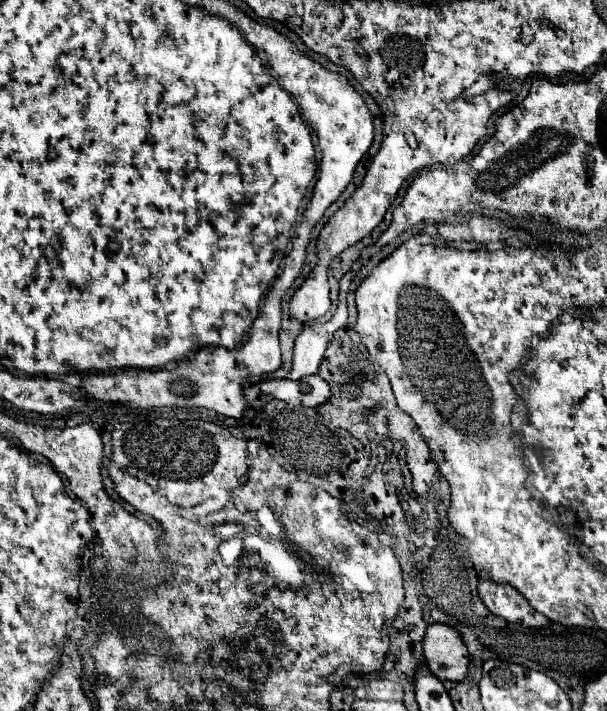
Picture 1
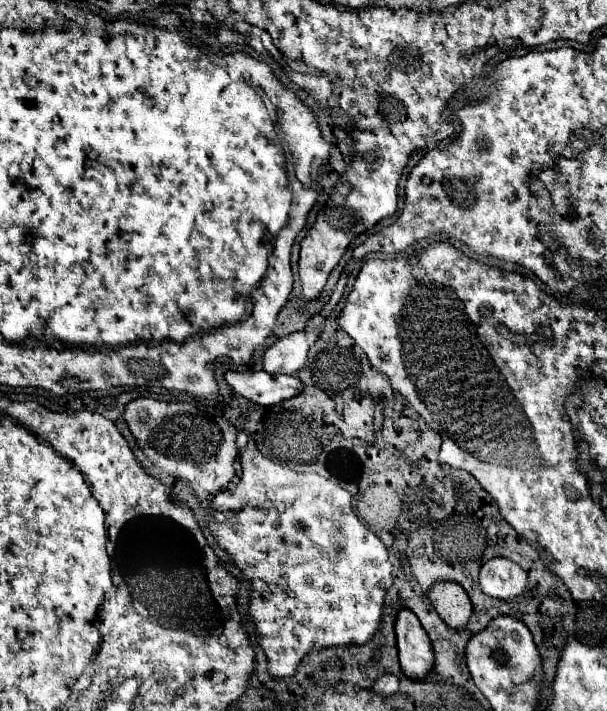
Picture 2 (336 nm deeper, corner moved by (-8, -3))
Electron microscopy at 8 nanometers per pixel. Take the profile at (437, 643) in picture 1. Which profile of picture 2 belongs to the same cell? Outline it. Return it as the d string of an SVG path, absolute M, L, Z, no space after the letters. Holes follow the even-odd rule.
M438 582L430 590L430 600L440 618L452 630L464 630L472 616L472 604L462 586L454 582Z

